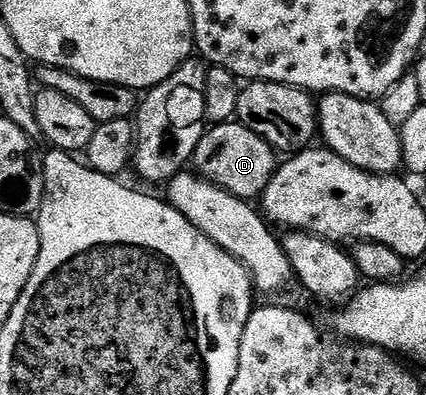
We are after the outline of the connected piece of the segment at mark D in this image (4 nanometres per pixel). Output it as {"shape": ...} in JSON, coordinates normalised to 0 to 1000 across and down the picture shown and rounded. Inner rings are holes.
{"shape":[[[507,311],[479,329],[458,380],[453,423],[474,453],[547,489],[547,499],[599,509],[615,496],[617,481],[646,443],[650,385],[631,367],[631,357],[603,347],[603,337],[594,337],[594,327],[585,327],[573,311]]]}

